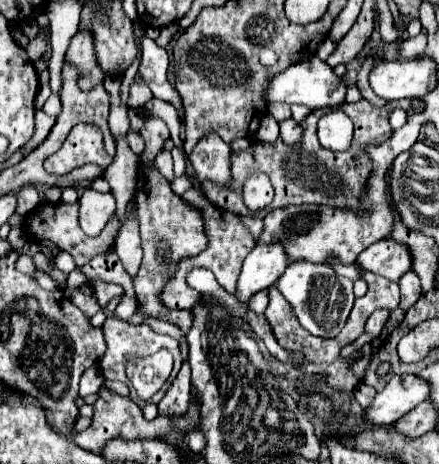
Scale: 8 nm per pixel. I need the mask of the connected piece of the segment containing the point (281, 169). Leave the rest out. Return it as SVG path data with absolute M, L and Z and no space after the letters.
M365 99L355 102L355 104L341 104L341 110L345 114L349 112L349 116L355 124L355 130L357 130L353 134L353 142L351 142L347 152L325 150L317 140L319 118L323 114L337 110L337 108L313 110L305 120L301 120L303 134L301 134L301 140L297 144L285 144L281 138L277 138L275 142L255 140L247 150L231 152L231 182L229 182L229 188L221 188L221 184L205 182L205 184L201 184L203 192L219 208L235 212L239 216L249 216L251 212L245 206L241 206L241 186L251 172L263 170L271 178L271 184L275 188L275 198L267 208L263 208L261 212L251 214L251 216L263 218L267 212L281 208L281 206L289 206L289 204L325 204L325 206L331 206L331 208L345 208L345 210L351 210L351 212L359 212L361 196L365 194L365 186L367 186L367 180L369 180L372 172L372 162L369 160L364 147L383 144L385 140L389 140L393 132L389 124L389 112L395 108L407 110L410 104L411 99L391 101L383 107L369 106L369 102Z

